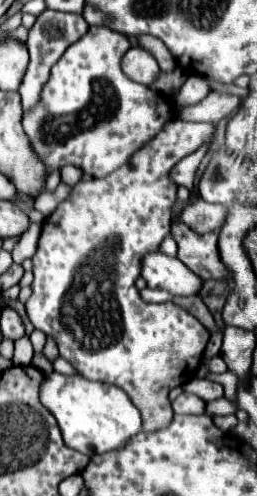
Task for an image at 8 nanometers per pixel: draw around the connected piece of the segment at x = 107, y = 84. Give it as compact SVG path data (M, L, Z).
M91 26L51 68L41 104L33 114L23 116L23 130L43 162L47 162L47 172L75 164L93 178L105 178L125 166L165 124L175 120L177 110L173 106L177 104L173 96L137 84L121 72L119 54L125 54L129 48L127 36L115 34L105 26Z

